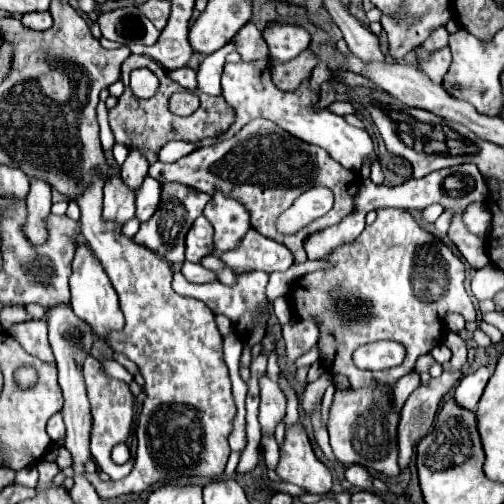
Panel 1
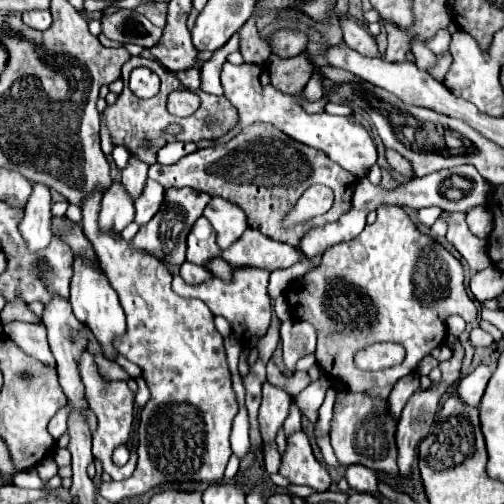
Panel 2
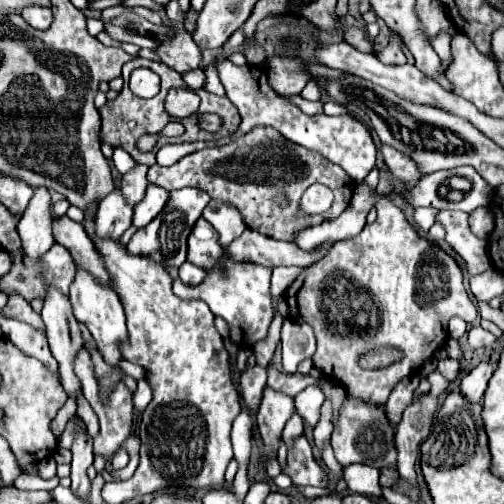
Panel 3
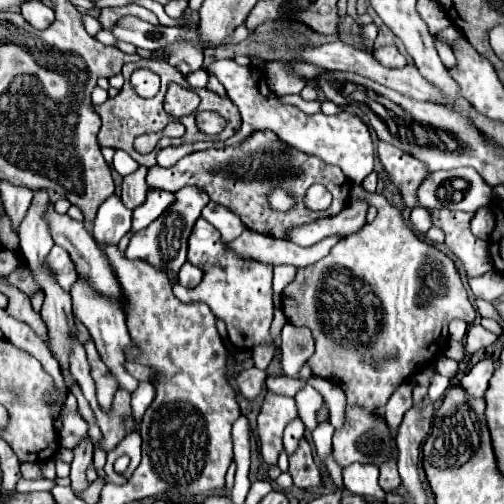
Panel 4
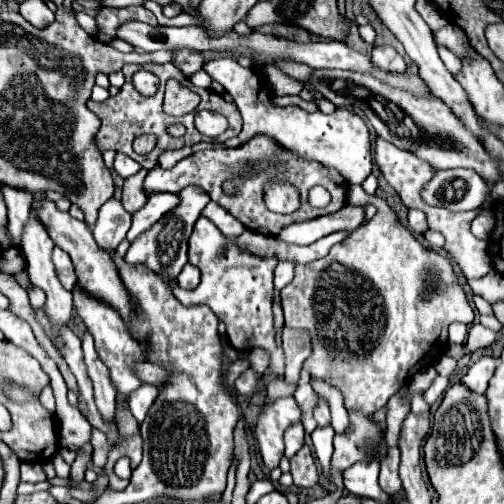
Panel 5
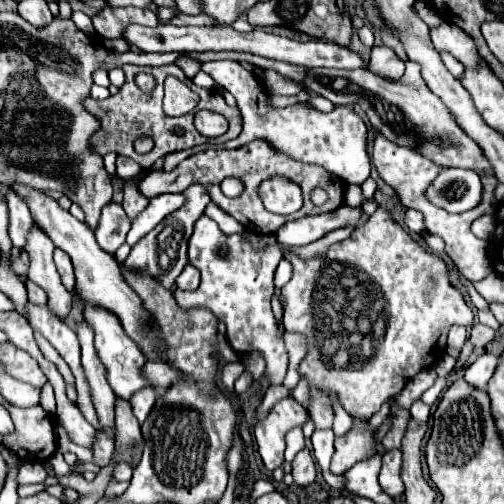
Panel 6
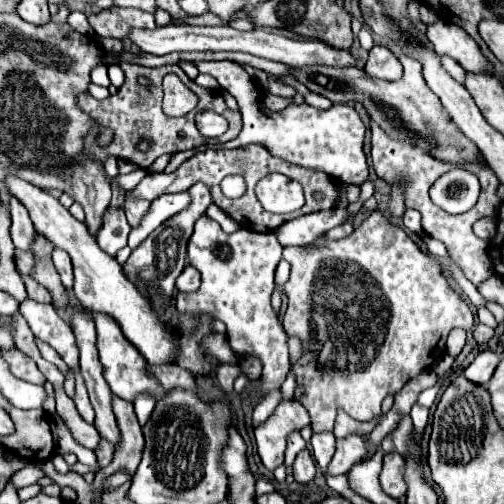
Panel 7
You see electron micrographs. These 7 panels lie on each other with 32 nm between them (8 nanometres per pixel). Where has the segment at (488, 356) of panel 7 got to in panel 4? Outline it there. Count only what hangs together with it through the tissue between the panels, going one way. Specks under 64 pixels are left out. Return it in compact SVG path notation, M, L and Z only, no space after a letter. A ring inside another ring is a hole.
M480 360L462 380L460 386L474 398L482 398L486 388L488 388L488 380L494 374L494 362L492 360Z

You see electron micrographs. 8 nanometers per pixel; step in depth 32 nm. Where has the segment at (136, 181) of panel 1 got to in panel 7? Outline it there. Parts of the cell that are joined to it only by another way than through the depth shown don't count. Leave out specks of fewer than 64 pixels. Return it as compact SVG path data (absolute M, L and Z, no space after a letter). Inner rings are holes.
M126 192L126 202L124 202L124 212L128 216L130 226L136 226L140 222L140 216L144 216L144 212L148 210L148 200L134 200L130 198L130 192Z

